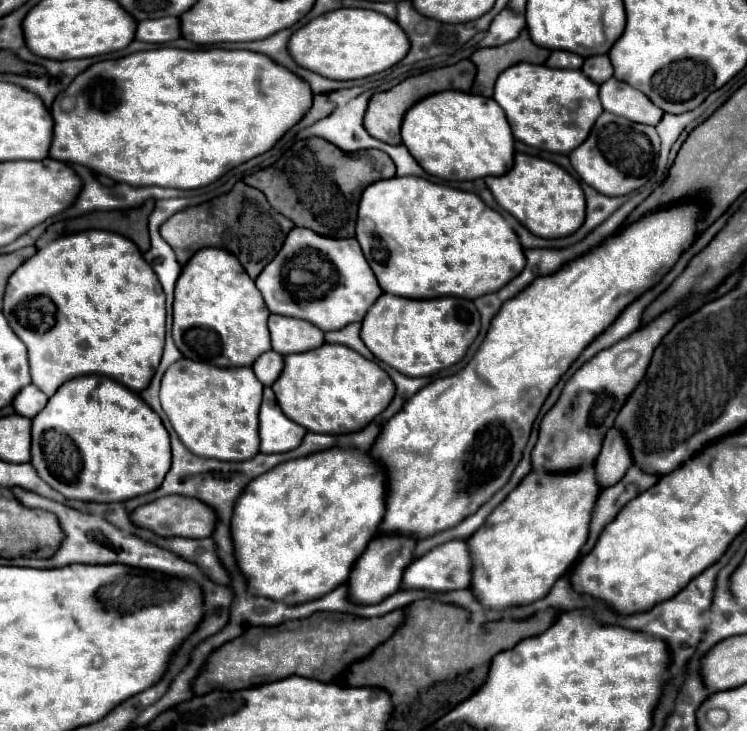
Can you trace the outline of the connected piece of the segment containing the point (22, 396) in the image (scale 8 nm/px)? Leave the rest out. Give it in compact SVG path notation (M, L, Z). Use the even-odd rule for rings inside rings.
M26 385L16 397L14 397L14 411L18 415L24 415L24 417L34 417L38 415L38 411L42 411L42 407L46 407L48 403L48 397L36 387L36 385Z

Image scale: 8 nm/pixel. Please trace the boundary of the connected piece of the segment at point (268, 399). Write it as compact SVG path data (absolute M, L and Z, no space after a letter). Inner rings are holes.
M264 387L264 401L260 407L260 451L284 453L302 441L306 429L288 419L274 399L274 391Z

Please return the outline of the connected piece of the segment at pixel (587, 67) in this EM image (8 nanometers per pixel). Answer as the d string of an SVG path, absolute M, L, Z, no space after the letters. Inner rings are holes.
M592 55L584 59L582 71L594 81L594 83L604 83L606 79L612 77L612 63L608 59L608 55Z

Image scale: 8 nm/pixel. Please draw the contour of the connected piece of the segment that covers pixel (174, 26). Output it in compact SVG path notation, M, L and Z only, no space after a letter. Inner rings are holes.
M146 19L136 27L136 39L146 43L168 43L180 37L180 19Z

